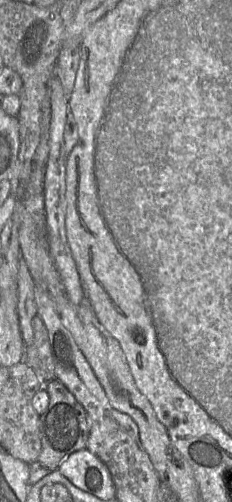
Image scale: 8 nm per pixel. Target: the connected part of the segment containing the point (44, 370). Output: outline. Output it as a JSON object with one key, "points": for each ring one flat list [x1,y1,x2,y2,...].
{"points":[[40,317,32,319,33,341,25,346,25,362,46,385,55,378,54,362,51,355,47,329]]}

